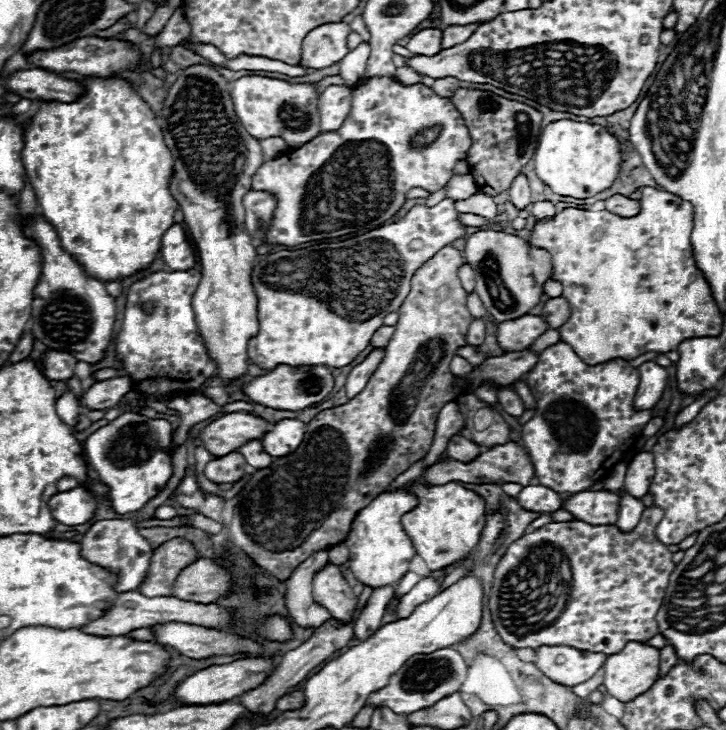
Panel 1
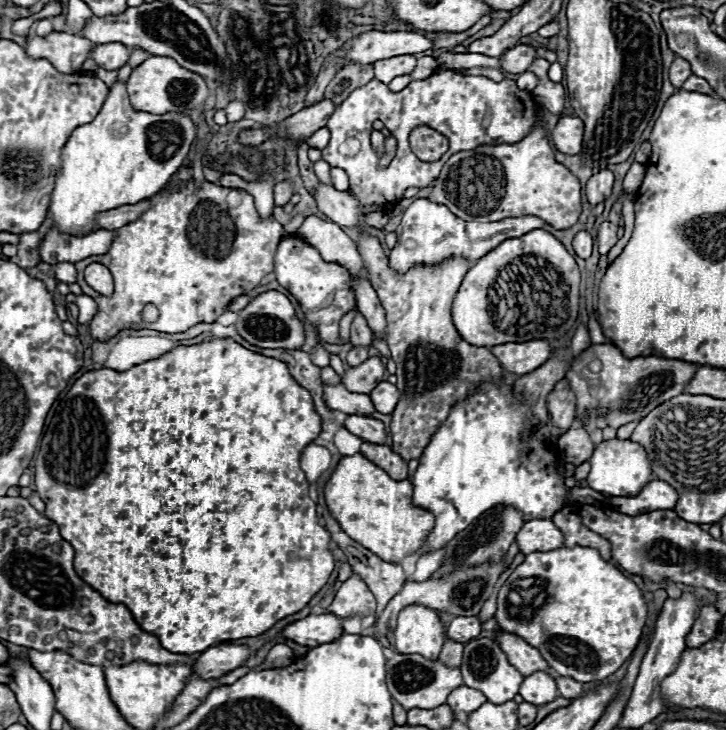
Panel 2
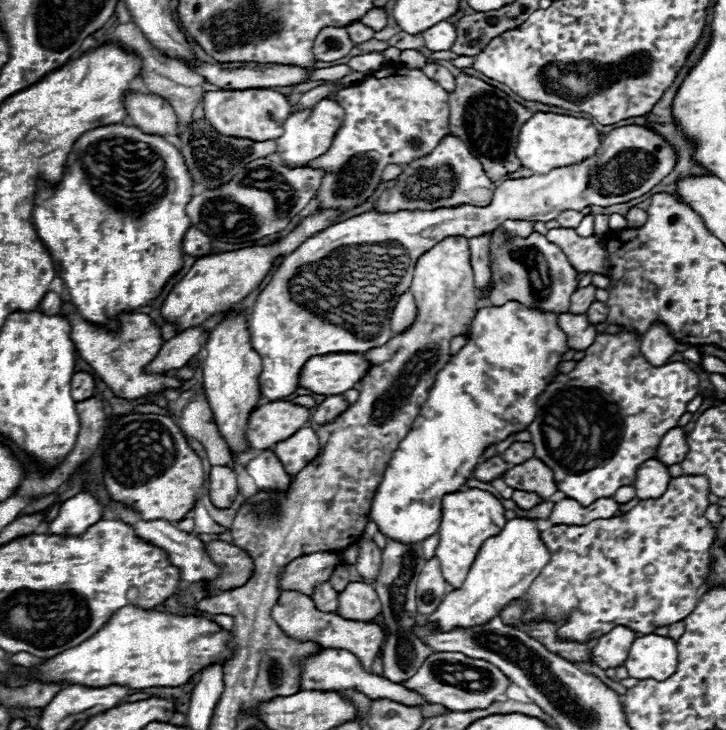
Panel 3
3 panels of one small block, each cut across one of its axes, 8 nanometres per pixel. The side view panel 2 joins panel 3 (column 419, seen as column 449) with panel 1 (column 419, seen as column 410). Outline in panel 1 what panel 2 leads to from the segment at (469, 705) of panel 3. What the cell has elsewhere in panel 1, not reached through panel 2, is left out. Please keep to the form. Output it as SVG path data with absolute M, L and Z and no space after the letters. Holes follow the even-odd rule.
M452 648L436 650L432 654L416 654L398 670L398 674L390 678L388 686L372 692L366 704L380 704L380 706L388 706L396 714L410 714L420 708L432 706L434 702L438 702L440 698L446 698L448 694L458 692L466 676L468 676L468 664L460 656L460 652ZM444 666L448 666L448 674L442 674Z

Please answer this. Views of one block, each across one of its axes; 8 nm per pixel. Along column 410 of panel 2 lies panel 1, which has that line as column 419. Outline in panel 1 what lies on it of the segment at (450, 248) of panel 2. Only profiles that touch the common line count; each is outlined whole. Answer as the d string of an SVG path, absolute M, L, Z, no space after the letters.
M442 200L428 208L412 206L406 216L392 224L384 224L362 236L344 242L324 242L300 250L282 250L266 254L252 268L252 284L258 294L260 330L248 342L248 358L262 370L274 370L278 364L288 366L348 366L368 344L374 332L382 326L386 314L396 312L410 292L410 282L416 270L430 260L440 248L452 244L466 234L466 226L458 220L454 202Z

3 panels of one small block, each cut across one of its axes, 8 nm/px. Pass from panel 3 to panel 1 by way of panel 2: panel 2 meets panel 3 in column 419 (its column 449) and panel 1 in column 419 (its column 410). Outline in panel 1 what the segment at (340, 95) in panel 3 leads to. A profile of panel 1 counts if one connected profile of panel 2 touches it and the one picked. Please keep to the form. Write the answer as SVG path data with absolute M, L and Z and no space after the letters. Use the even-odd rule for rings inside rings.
M364 78L362 82L352 86L352 110L338 132L320 134L312 142L296 150L284 152L274 160L266 160L254 174L254 190L270 190L278 196L278 206L274 212L272 228L266 234L266 242L296 246L310 240L340 236L352 238L366 234L382 226L400 210L410 188L418 186L428 192L438 192L440 188L444 188L452 176L454 164L466 158L468 148L468 128L448 98L440 98L432 88L424 86L422 82L406 86L396 78ZM434 124L444 126L436 142L424 150L410 150L410 138L416 132Z

